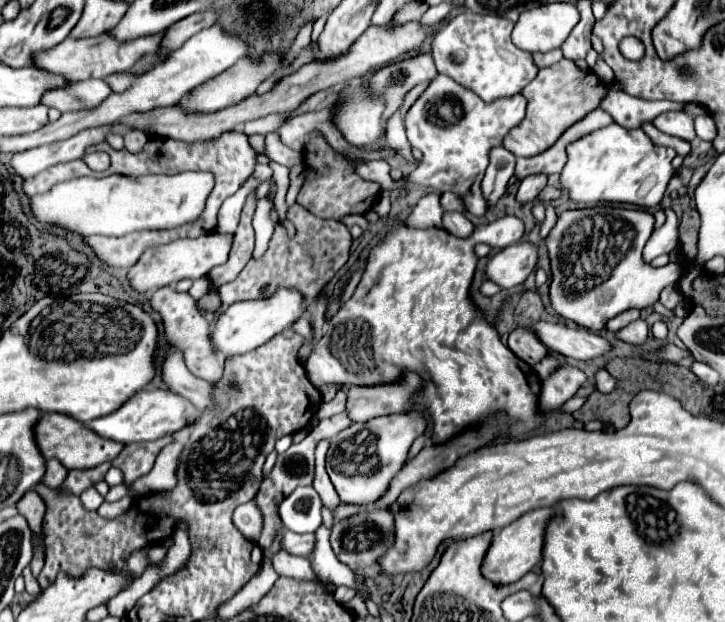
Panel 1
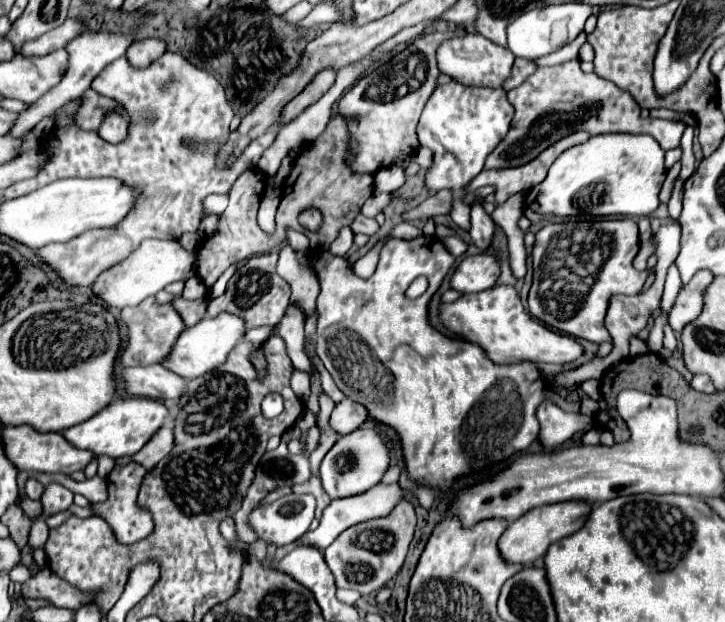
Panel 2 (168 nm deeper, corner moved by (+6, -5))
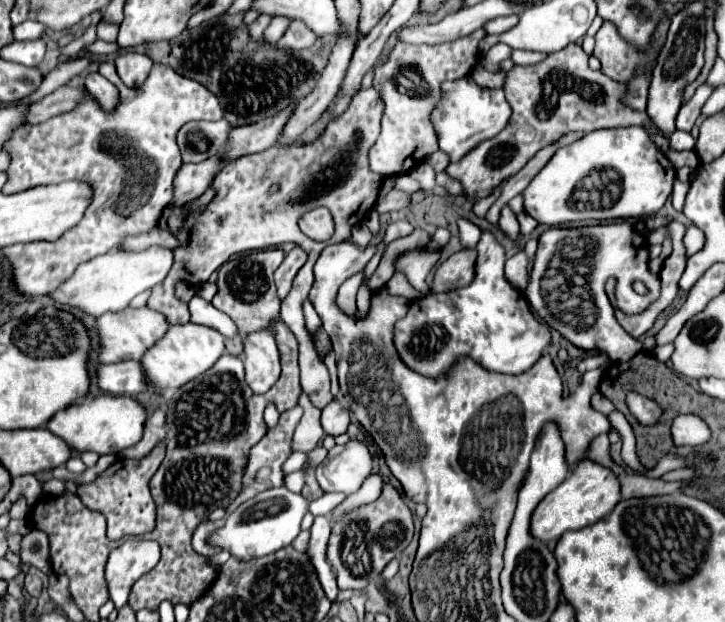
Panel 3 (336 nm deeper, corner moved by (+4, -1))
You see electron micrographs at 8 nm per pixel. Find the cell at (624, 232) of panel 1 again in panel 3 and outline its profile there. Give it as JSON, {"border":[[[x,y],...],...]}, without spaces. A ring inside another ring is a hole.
{"border":[[[630,222],[584,228],[550,228],[542,232],[524,294],[532,310],[578,348],[588,352],[606,352],[612,360],[626,362],[642,350],[642,344],[616,322],[610,300],[604,292],[608,278],[616,278],[618,306],[626,312],[642,312],[658,298],[658,276],[648,272],[648,240]],[[636,280],[646,284],[646,294],[634,292],[632,284]]]}

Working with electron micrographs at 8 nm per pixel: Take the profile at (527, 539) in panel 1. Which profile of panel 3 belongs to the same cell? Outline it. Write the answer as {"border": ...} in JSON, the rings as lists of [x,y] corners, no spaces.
{"border":[[[582,460],[578,468],[536,506],[536,510],[532,512],[530,534],[542,542],[558,540],[568,530],[580,530],[594,524],[598,518],[606,516],[618,502],[620,482],[616,480],[616,476],[608,468],[592,460]]]}

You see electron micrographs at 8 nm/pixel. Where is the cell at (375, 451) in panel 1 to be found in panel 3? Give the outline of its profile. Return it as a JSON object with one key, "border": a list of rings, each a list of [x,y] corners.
{"border":[[[348,440],[344,446],[328,450],[324,462],[316,468],[318,484],[324,492],[342,492],[350,496],[372,474],[374,456],[360,440]]]}

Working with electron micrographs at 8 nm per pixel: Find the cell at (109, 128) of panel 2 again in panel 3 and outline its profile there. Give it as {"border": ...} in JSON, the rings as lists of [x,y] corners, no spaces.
{"border":[[[94,72],[86,78],[86,88],[94,96],[94,100],[98,100],[98,104],[102,106],[104,112],[114,112],[118,108],[118,102],[120,102],[118,90],[114,88],[114,84],[110,84],[106,78],[102,78],[98,72]]]}

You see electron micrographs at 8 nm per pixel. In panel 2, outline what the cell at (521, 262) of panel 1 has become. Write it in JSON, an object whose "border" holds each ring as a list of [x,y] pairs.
{"border":[[[476,254],[466,256],[450,278],[450,288],[466,294],[466,292],[480,292],[498,282],[498,262],[492,254]]]}

